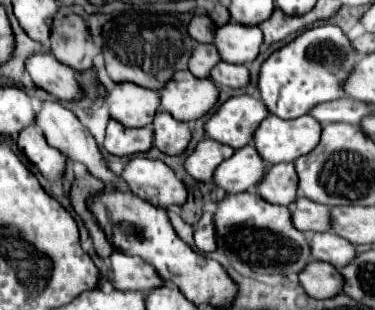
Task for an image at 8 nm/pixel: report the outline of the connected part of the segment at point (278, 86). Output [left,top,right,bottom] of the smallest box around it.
[258,24,358,120]

